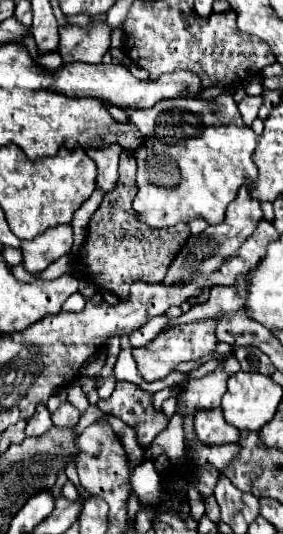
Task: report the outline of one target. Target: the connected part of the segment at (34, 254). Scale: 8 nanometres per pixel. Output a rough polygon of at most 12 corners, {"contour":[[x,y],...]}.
{"contour":[[72,225],[22,241],[22,265],[42,273],[72,249]]}

